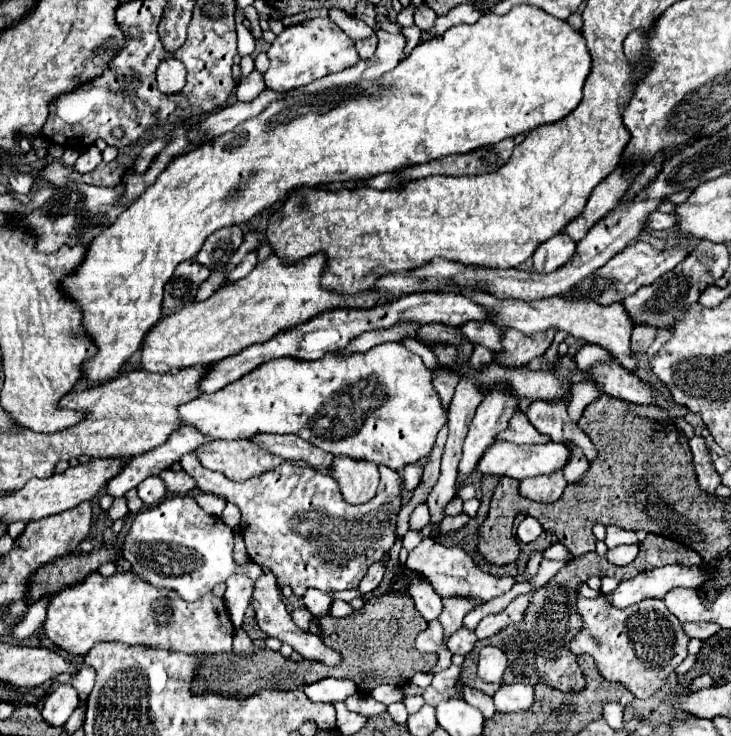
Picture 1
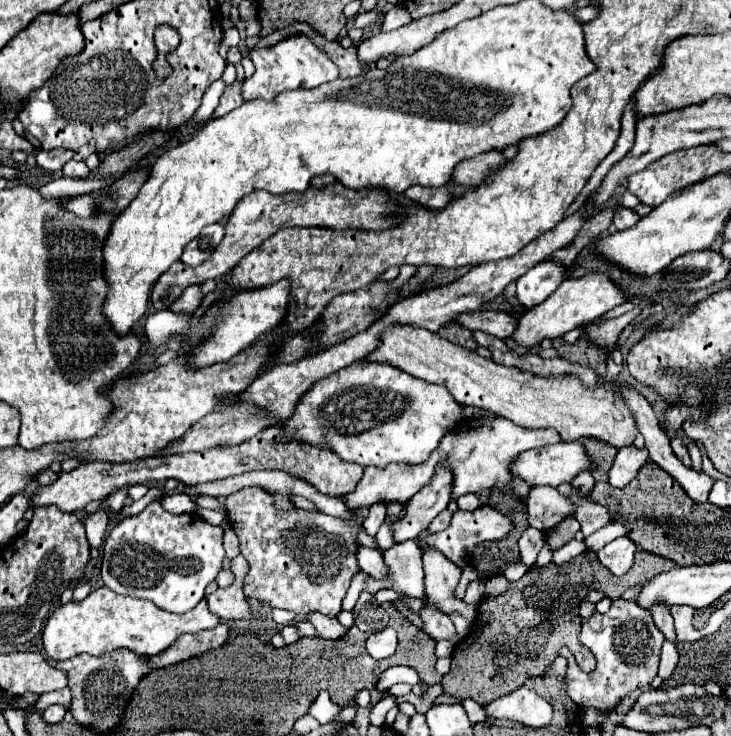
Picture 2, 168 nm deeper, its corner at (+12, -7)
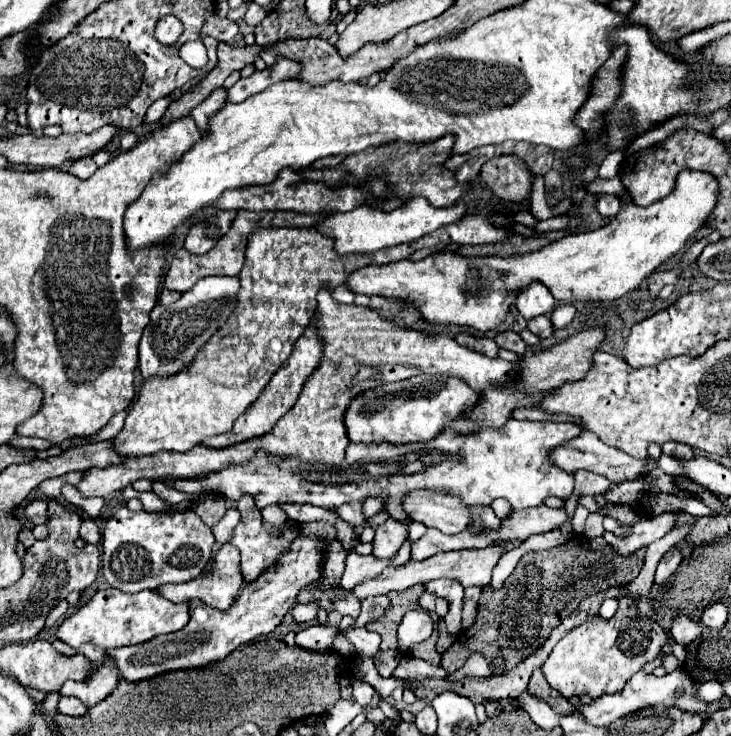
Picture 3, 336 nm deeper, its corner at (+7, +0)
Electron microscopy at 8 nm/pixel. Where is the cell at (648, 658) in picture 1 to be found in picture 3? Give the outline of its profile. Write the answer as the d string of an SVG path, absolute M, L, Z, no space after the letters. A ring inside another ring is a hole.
M621 600L619 610L611 620L595 616L563 636L543 664L543 676L549 686L565 698L581 694L591 698L613 694L625 686L625 680L629 680L633 672L641 670L659 654L665 638L665 630L659 624L641 618L631 600Z

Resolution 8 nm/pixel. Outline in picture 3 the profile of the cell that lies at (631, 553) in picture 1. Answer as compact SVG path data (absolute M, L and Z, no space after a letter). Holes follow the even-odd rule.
M681 508L677 510L669 510L669 512L663 512L659 516L649 516L649 518L641 518L635 526L633 526L633 532L631 536L627 538L615 538L611 532L605 532L603 538L607 542L613 544L613 548L617 548L621 552L621 556L629 556L629 552L635 552L639 550L641 546L649 546L651 542L663 538L669 530L675 528L677 524L677 514L683 512Z

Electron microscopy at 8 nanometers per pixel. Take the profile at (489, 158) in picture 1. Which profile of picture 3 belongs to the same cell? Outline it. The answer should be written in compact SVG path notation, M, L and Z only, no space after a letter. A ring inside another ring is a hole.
M497 156L483 164L483 182L503 202L523 204L531 196L531 170L519 156Z

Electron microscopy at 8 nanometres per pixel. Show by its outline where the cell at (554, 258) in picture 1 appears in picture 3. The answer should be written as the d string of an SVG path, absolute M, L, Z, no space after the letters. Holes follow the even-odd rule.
M533 282L525 292L521 292L517 296L515 306L517 306L519 314L525 320L531 320L535 316L541 316L541 314L551 312L555 308L555 300L553 300L551 292L543 284Z

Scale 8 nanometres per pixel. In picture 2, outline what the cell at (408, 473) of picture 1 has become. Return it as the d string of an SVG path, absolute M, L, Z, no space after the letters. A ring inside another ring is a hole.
M378 501L376 505L370 507L370 513L368 513L366 521L364 521L364 529L366 529L368 535L376 535L378 533L380 525L386 519L386 511L388 511L388 507L384 505L384 501Z

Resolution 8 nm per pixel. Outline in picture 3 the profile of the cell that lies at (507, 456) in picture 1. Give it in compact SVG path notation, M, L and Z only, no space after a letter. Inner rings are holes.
M583 430L577 440L569 440L561 448L557 448L553 452L553 462L565 472L573 474L575 470L591 470L591 472L597 472L597 474L609 478L611 482L627 482L627 480L637 480L641 476L647 476L645 460L637 460L637 458L621 452L619 448L607 446L605 442L597 440L597 436L593 436L593 432L587 432L587 430Z

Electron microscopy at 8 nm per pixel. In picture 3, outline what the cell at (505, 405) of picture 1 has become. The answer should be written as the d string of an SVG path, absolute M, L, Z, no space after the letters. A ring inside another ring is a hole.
M389 518L381 526L377 526L375 540L373 540L373 556L381 558L381 560L393 558L397 554L397 550L401 548L403 540L407 540L409 522L411 520L407 520L407 524L399 524L395 518Z

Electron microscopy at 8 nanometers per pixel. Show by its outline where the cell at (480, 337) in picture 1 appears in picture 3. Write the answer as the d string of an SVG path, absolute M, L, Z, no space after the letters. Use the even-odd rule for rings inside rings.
M511 330L497 334L497 336L495 336L495 342L497 342L499 348L513 350L513 352L517 352L517 354L523 354L525 348L527 348L527 344L519 338L519 334L517 334L517 332L511 332Z

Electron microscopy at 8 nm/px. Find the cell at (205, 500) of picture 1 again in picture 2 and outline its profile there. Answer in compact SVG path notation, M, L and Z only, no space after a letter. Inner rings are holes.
M176 493L176 495L166 495L162 499L162 505L170 513L194 513L194 501L186 493Z

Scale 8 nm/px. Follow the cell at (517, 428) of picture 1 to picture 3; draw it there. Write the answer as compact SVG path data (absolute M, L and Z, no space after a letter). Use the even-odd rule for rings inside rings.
M509 420L505 428L483 428L473 436L445 432L427 442L349 444L345 460L337 468L257 450L253 458L241 466L229 464L201 478L179 478L175 480L175 488L193 496L219 494L233 502L237 502L241 494L249 494L257 508L285 502L337 508L337 504L359 500L361 496L389 496L389 516L401 522L406 519L402 509L405 492L421 488L461 496L469 506L489 506L495 498L505 498L515 510L523 510L541 506L547 496L567 500L573 494L573 474L557 468L551 460L551 452L579 434L581 426L575 422Z

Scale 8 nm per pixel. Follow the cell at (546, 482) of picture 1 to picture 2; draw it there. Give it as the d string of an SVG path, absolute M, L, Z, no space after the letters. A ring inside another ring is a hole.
M532 487L526 497L526 507L530 527L540 531L554 527L566 515L572 515L572 501L554 487Z

